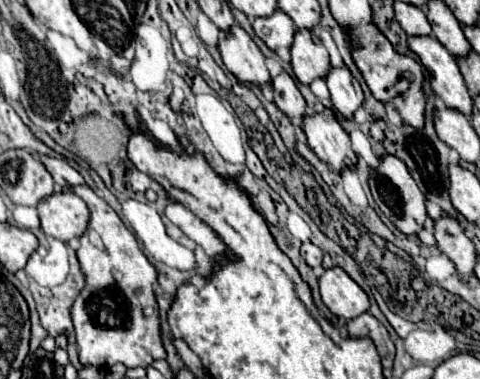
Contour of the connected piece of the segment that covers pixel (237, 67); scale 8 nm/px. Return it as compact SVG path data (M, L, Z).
M232 25L230 31L218 35L218 51L222 61L236 79L244 83L270 85L270 73L264 63L264 55L252 37L240 27Z

